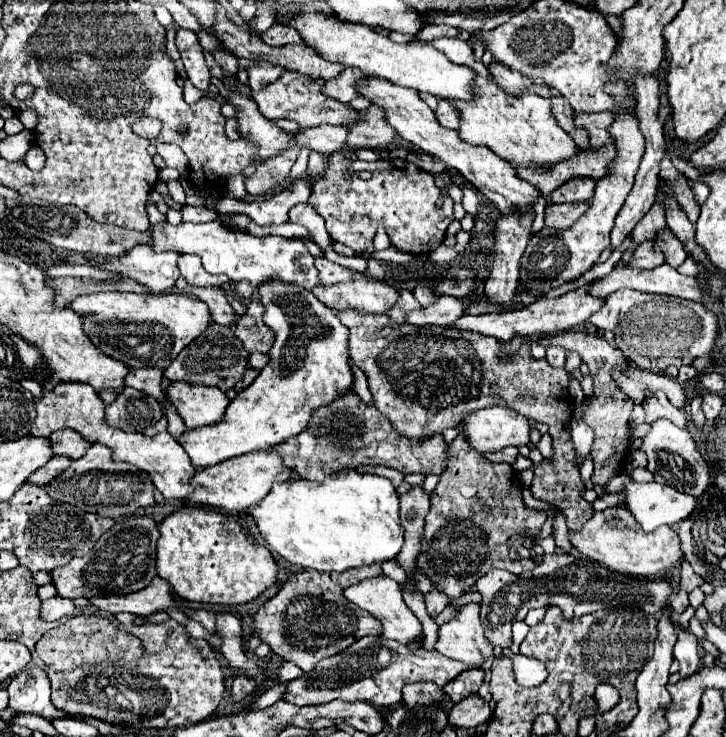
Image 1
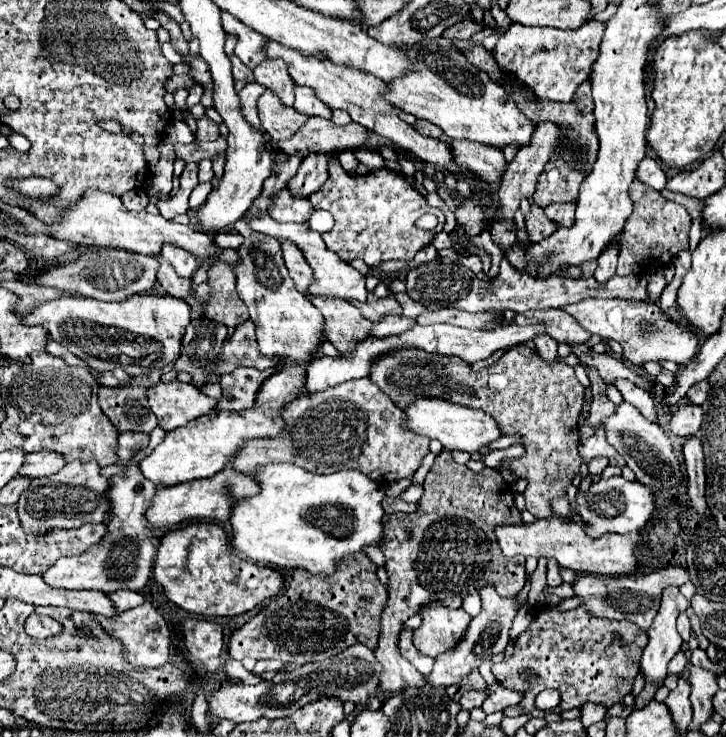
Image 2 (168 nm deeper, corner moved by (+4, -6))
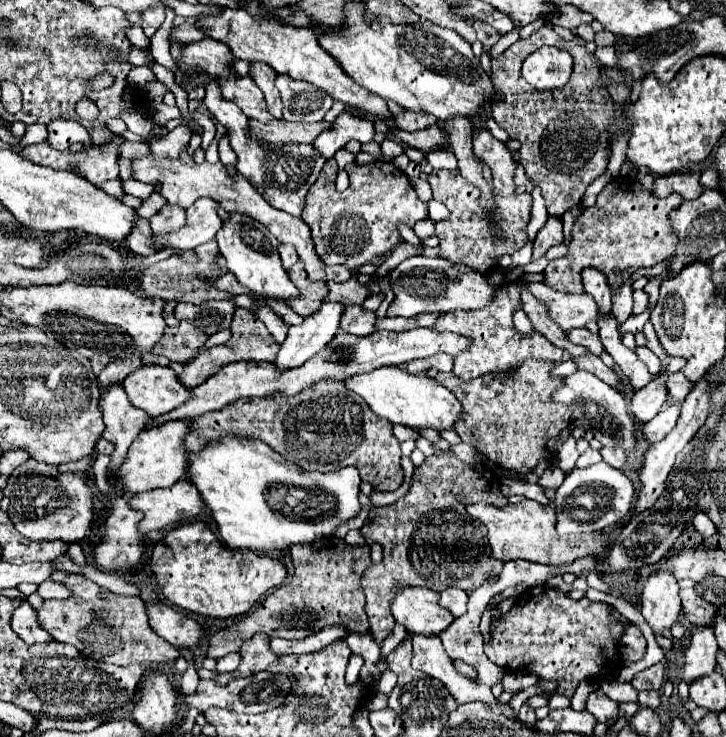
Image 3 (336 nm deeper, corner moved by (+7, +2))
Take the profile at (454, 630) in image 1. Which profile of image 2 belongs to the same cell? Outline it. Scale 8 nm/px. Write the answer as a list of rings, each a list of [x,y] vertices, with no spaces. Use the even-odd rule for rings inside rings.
[[[428,605],[422,609],[422,627],[416,629],[416,647],[428,655],[428,657],[438,657],[450,649],[454,649],[466,635],[472,617],[464,609],[448,609],[442,605]]]

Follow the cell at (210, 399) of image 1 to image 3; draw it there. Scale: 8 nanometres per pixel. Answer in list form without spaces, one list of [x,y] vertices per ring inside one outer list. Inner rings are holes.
[[[143,365],[123,381],[129,401],[147,415],[165,415],[189,399],[189,389],[181,385],[171,367]]]

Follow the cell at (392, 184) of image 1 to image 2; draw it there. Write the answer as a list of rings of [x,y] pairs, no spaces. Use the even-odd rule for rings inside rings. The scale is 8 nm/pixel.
[[[336,157],[328,163],[328,181],[318,193],[314,193],[310,203],[314,209],[326,209],[334,215],[334,227],[328,233],[322,233],[324,243],[332,249],[342,261],[362,259],[368,267],[376,267],[380,261],[412,261],[414,255],[432,243],[436,233],[444,227],[444,213],[436,207],[430,207],[426,197],[414,189],[404,175],[378,169],[366,175],[352,175],[342,169]],[[424,213],[434,213],[438,217],[438,227],[434,231],[424,231],[416,227],[416,219]]]

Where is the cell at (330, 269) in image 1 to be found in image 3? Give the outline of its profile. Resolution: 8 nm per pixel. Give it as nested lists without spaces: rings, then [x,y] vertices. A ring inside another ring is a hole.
[[[279,245],[279,257],[281,257],[281,263],[285,269],[289,269],[291,265],[295,265],[299,261],[297,257],[297,251],[293,249],[293,245]]]

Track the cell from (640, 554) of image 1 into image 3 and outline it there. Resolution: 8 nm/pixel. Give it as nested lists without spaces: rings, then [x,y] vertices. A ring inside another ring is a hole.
[[[457,497],[467,513],[475,519],[479,519],[487,527],[487,539],[491,547],[491,557],[499,561],[515,561],[525,559],[531,563],[543,563],[543,565],[571,565],[575,559],[585,555],[603,555],[603,551],[609,545],[609,535],[605,533],[589,533],[589,535],[567,535],[561,537],[555,533],[555,521],[553,521],[553,507],[541,507],[537,501],[521,501],[517,505],[505,505],[495,507],[489,503],[467,503],[463,497]]]

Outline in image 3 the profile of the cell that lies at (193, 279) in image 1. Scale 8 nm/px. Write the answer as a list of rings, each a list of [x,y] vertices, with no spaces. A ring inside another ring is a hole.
[[[165,205],[151,217],[153,233],[169,233],[173,229],[181,229],[181,225],[185,225],[185,209],[177,205]]]

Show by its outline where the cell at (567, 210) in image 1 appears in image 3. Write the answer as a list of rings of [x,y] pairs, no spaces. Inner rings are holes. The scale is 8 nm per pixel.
[[[483,127],[475,129],[473,151],[491,169],[493,185],[495,185],[493,189],[495,209],[483,209],[479,205],[481,191],[469,181],[465,181],[459,169],[433,171],[427,181],[433,189],[433,199],[441,201],[449,209],[449,217],[435,223],[435,235],[439,239],[439,257],[451,261],[453,265],[465,265],[485,275],[499,265],[499,259],[503,255],[513,255],[517,249],[521,249],[529,241],[525,229],[531,215],[531,195],[529,193],[517,195],[515,191],[517,187],[513,183],[515,163],[513,163],[511,151],[505,143],[497,141],[487,129]]]

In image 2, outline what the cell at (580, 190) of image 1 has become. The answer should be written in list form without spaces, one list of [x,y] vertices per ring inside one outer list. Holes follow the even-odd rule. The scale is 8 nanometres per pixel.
[[[568,201],[568,203],[550,203],[544,213],[546,217],[550,217],[552,221],[556,221],[558,225],[572,225],[574,221],[574,209],[576,209],[576,203],[574,201]]]

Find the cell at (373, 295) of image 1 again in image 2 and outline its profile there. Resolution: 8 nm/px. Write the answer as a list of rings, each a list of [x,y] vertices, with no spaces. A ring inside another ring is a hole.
[[[262,215],[262,217],[256,217],[248,223],[254,231],[260,231],[260,233],[266,233],[270,237],[284,237],[284,239],[292,239],[300,245],[300,249],[304,249],[304,255],[308,257],[308,263],[312,265],[314,273],[316,273],[316,281],[310,285],[310,293],[314,297],[340,297],[340,299],[348,299],[348,301],[368,301],[368,289],[364,285],[364,275],[358,273],[350,263],[344,263],[340,257],[336,257],[336,253],[328,251],[324,241],[322,241],[322,235],[312,231],[310,225],[296,225],[296,223],[276,223],[272,221],[270,215]]]

